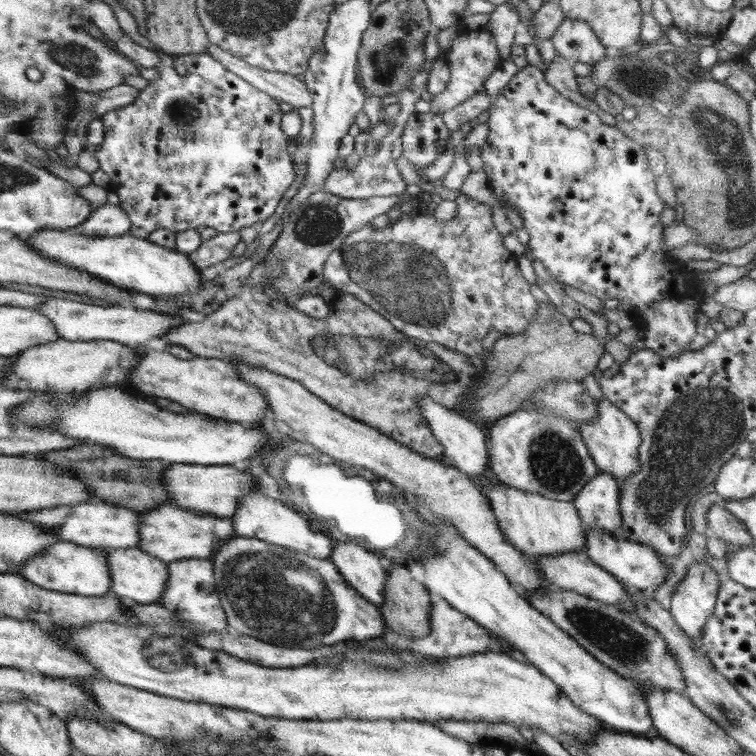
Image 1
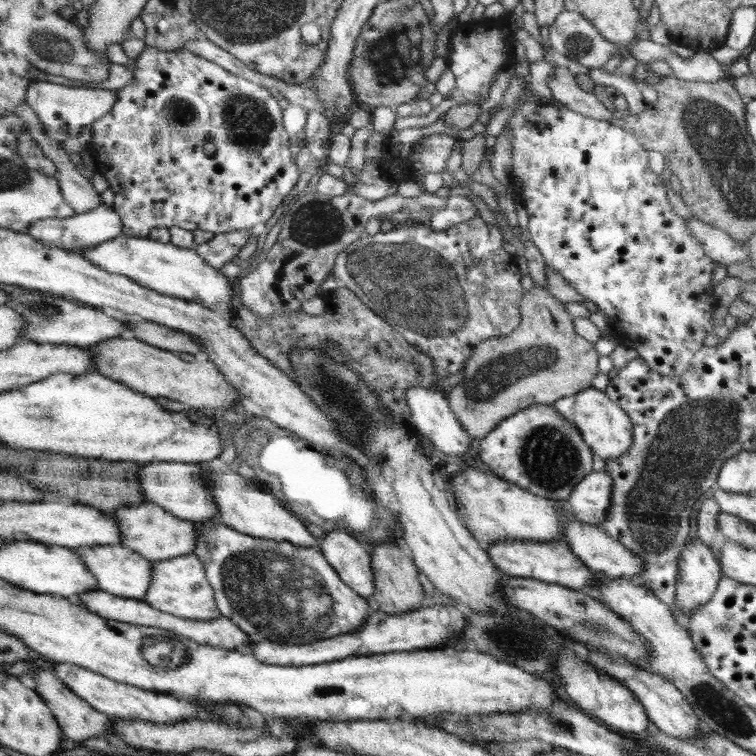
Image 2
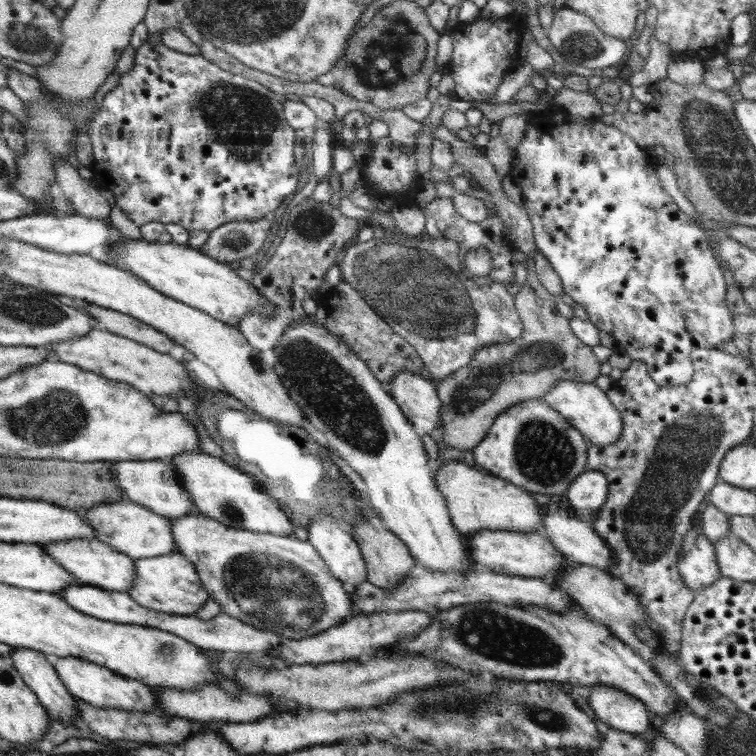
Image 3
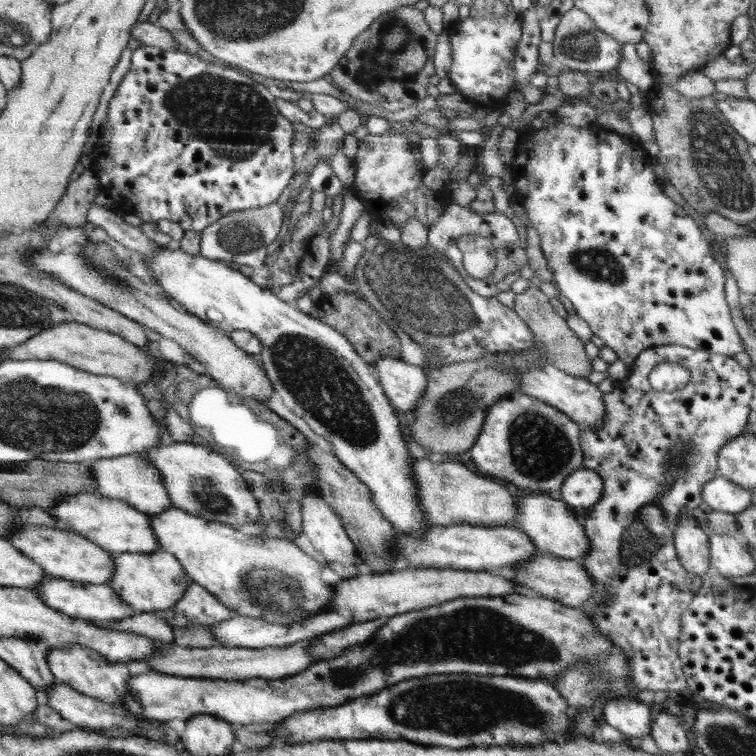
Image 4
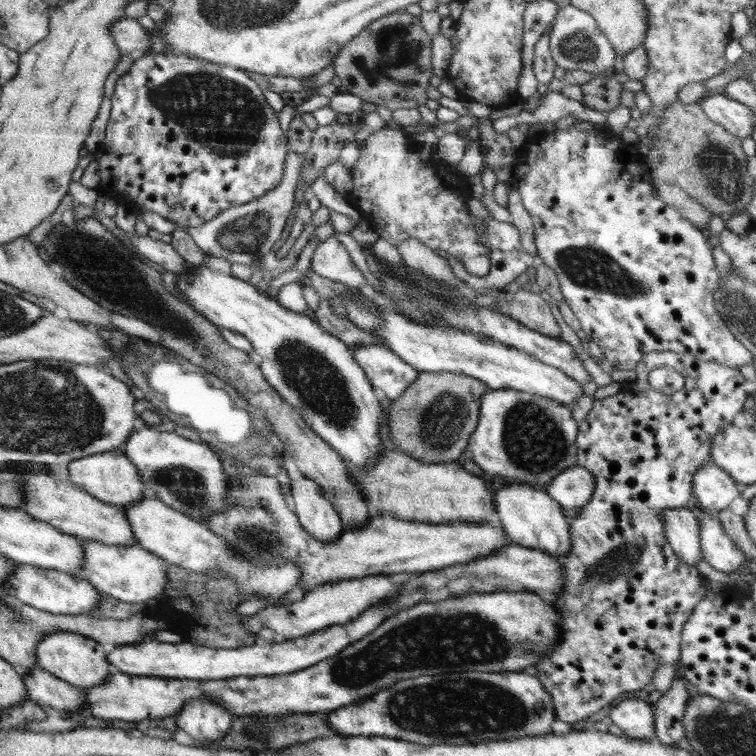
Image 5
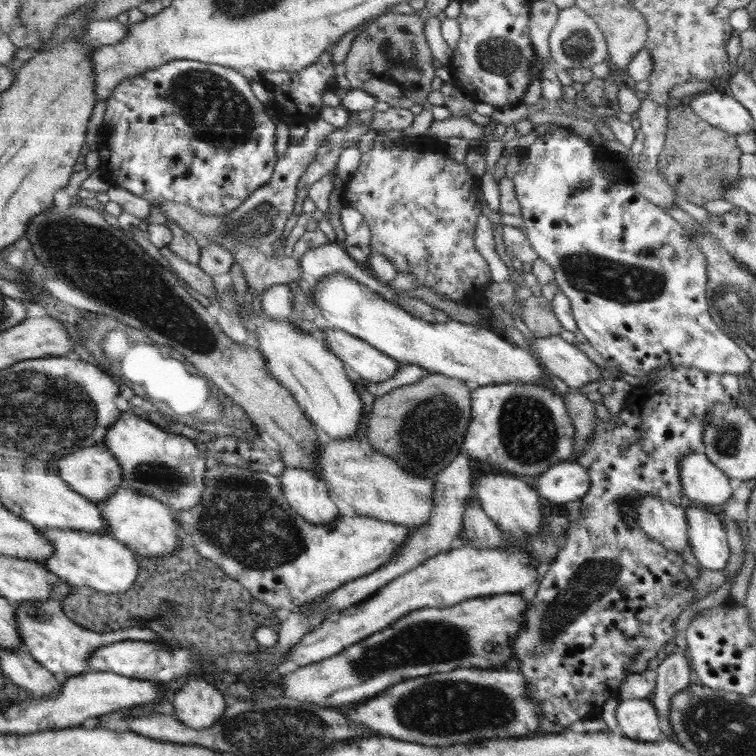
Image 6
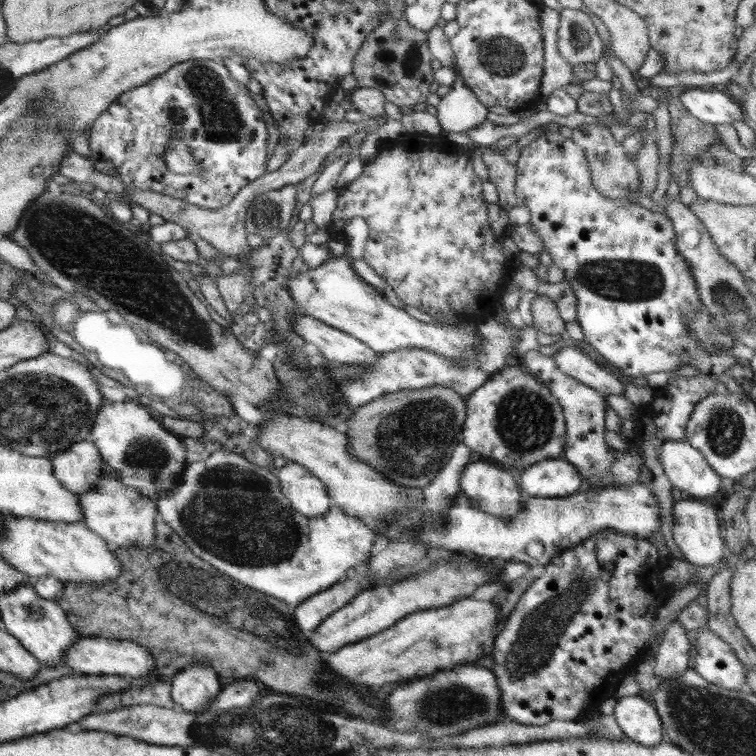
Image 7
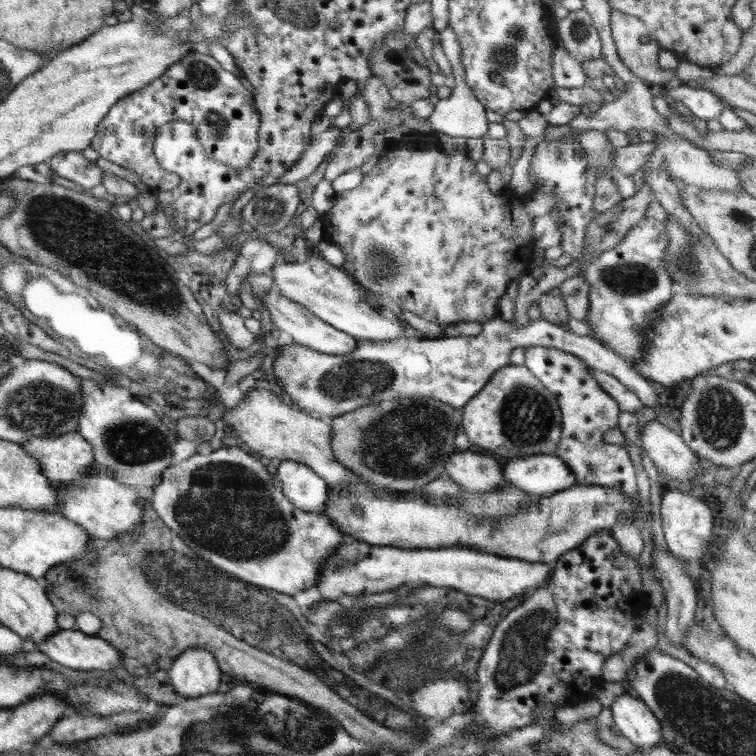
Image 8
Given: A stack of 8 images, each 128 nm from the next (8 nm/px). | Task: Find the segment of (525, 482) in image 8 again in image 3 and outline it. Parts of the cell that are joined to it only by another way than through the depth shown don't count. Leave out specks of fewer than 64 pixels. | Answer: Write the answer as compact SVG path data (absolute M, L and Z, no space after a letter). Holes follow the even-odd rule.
M584 471L579 474L566 491L568 504L578 513L586 516L604 506L608 496L608 479L600 471Z

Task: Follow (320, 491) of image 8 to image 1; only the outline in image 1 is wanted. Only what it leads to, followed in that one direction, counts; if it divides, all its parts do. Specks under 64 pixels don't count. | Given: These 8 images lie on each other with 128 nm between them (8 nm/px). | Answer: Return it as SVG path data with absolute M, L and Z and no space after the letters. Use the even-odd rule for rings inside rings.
M340 542L329 559L350 586L363 598L379 606L383 601L389 570L376 554L356 544Z

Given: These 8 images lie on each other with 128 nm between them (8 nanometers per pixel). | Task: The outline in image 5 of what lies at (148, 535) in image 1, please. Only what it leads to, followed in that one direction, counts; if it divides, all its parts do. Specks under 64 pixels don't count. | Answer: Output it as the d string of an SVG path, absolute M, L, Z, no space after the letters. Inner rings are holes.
M44 468L16 470L23 478L23 500L21 510L37 518L42 523L60 530L62 533L74 535L80 540L92 540L108 546L136 546L134 533L126 519L126 508L122 505L110 505L94 496L72 486L68 480L56 478Z

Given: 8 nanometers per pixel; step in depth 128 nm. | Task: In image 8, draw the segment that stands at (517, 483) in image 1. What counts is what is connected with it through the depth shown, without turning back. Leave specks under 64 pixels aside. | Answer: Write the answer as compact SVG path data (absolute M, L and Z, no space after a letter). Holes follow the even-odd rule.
M508 364L499 368L490 380L462 408L462 424L470 442L506 458L554 454L561 439L561 410L555 396L524 365Z

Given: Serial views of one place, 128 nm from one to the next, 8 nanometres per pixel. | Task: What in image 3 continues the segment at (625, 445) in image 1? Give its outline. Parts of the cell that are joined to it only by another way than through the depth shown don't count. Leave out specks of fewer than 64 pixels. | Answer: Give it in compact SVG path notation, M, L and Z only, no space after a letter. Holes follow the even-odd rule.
M560 379L541 399L557 410L576 430L579 430L590 444L604 446L608 443L617 443L617 438L623 429L621 416L611 400L608 400L605 392L594 382L583 383Z

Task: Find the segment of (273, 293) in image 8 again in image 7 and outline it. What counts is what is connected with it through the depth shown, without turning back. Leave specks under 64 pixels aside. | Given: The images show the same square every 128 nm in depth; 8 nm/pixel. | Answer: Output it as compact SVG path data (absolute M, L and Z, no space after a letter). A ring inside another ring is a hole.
M298 316L291 326L295 334L314 344L327 360L368 366L376 362L377 352L367 344L312 316Z

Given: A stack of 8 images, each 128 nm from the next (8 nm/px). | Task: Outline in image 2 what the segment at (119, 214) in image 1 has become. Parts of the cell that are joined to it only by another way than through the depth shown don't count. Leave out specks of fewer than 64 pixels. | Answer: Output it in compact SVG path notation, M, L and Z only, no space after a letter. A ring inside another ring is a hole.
M101 203L100 206L97 206L92 210L74 213L74 216L71 216L70 218L37 220L37 222L34 222L25 233L50 247L61 248L68 252L78 252L78 250L83 250L83 248L92 248L107 240L116 238L116 236L122 234L122 232L123 224L120 215L112 206Z

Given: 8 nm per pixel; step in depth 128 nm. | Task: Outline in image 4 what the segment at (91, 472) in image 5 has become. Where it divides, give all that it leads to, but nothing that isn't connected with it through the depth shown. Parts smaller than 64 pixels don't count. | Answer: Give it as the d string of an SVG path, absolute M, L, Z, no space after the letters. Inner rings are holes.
M129 454L109 459L90 461L93 477L97 482L97 493L102 497L123 500L134 509L150 516L166 512L172 502L161 481L157 468L144 455Z

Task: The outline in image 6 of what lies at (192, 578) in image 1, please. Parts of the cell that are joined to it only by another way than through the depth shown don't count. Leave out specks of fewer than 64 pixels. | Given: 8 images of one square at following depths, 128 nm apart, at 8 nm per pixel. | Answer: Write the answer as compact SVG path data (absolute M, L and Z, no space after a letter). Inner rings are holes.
M42 528L42 533L50 538L54 554L40 562L58 579L73 586L84 586L103 593L123 593L134 588L138 580L138 560L135 552L120 544L110 536L94 534L82 530L56 530Z

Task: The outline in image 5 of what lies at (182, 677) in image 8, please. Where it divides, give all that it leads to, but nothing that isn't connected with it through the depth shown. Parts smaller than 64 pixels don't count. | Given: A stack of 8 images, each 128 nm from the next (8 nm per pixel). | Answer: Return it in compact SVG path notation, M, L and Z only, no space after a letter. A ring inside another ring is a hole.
M208 699L185 702L178 715L177 726L196 740L197 746L212 746L229 731L233 719L227 708Z

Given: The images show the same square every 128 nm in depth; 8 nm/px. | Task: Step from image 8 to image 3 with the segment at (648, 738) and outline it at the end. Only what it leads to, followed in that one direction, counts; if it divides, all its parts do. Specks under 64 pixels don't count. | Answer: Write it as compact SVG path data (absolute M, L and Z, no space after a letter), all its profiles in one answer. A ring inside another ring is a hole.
M610 685L588 686L586 689L589 705L597 718L613 729L636 735L651 726L643 702L629 698L626 691Z

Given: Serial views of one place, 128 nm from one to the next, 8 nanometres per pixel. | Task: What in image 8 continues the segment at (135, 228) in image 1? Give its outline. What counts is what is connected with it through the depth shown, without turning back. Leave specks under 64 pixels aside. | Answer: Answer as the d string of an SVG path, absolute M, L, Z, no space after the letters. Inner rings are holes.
M190 52L178 63L172 64L158 79L147 84L146 88L118 100L98 123L90 147L98 152L100 158L132 170L153 192L171 191L181 180L158 165L153 144L160 128L176 119L194 124L199 142L207 147L208 156L218 164L224 164L234 172L242 172L246 166L250 166L259 145L260 124L253 94L208 52Z

